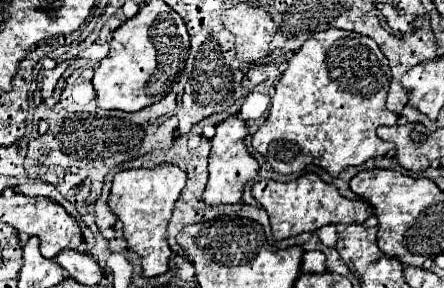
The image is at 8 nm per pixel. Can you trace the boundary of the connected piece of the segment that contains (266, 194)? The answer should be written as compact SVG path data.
M304 175L288 183L264 179L252 187L252 195L266 209L270 217L274 241L282 241L282 239L288 239L306 231L318 231L324 225L364 223L372 215L372 207L366 201L350 201L342 197L336 185L324 183L320 177L310 179L308 175Z

